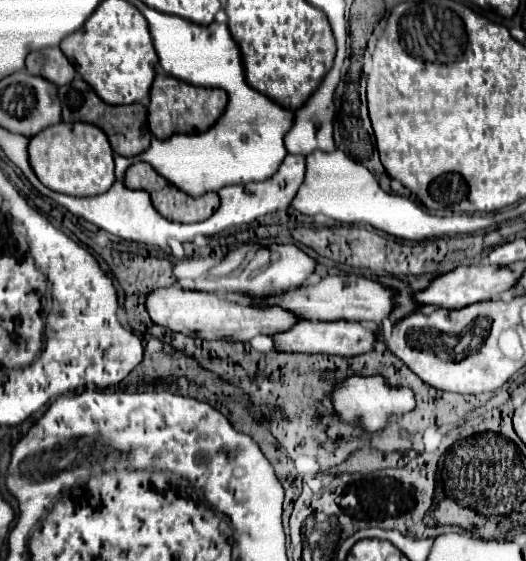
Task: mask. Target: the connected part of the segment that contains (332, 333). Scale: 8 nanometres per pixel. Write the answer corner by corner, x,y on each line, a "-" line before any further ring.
296,322
290,330
278,332
272,336
274,348
278,352
298,352
298,354
330,354
330,356
358,356
364,352
370,352
376,338
374,330
366,328
362,322

